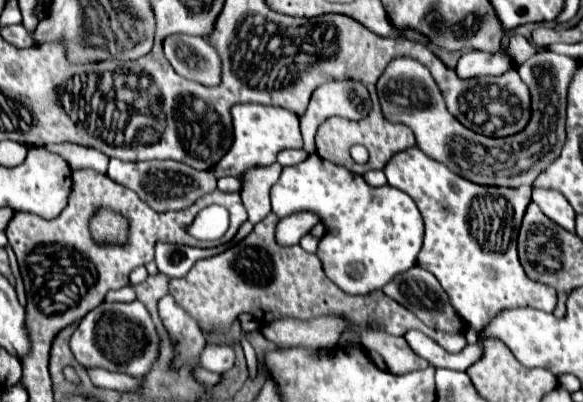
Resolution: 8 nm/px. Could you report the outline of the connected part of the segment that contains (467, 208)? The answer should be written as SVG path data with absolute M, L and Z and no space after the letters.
M416 146L394 154L386 164L384 174L390 186L410 194L416 202L426 224L418 264L440 280L452 306L470 328L480 332L502 310L510 308L554 310L556 290L528 280L516 252L518 228L524 210L530 204L530 186L494 188L472 184L450 172L444 164L428 158Z

